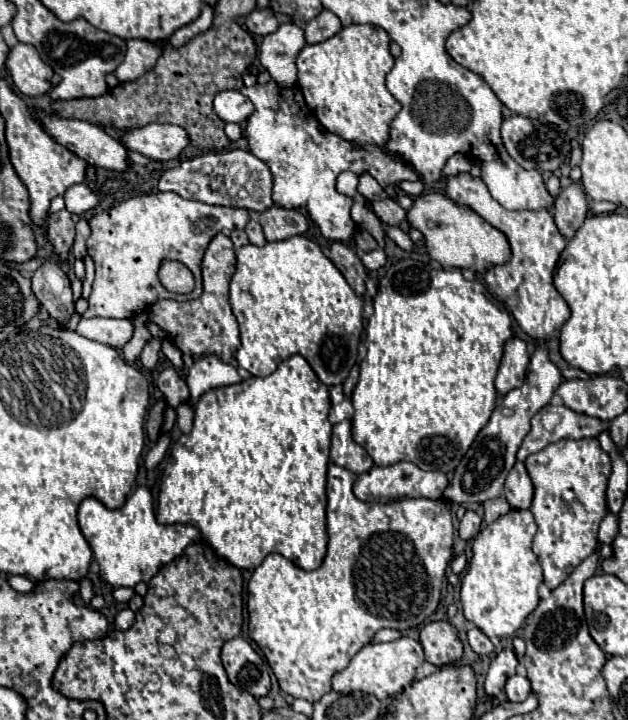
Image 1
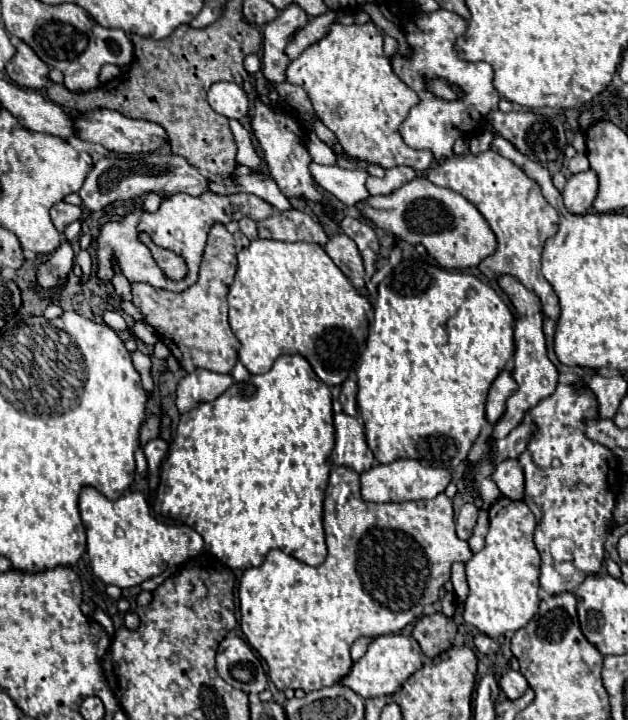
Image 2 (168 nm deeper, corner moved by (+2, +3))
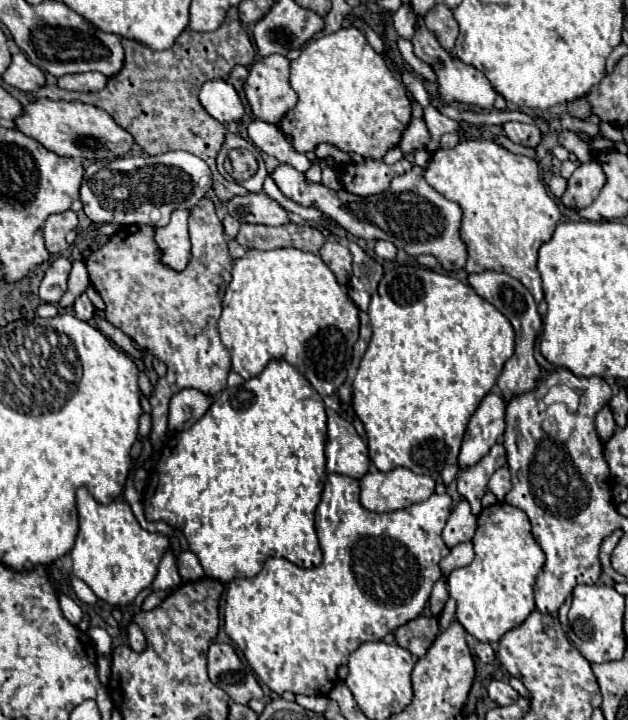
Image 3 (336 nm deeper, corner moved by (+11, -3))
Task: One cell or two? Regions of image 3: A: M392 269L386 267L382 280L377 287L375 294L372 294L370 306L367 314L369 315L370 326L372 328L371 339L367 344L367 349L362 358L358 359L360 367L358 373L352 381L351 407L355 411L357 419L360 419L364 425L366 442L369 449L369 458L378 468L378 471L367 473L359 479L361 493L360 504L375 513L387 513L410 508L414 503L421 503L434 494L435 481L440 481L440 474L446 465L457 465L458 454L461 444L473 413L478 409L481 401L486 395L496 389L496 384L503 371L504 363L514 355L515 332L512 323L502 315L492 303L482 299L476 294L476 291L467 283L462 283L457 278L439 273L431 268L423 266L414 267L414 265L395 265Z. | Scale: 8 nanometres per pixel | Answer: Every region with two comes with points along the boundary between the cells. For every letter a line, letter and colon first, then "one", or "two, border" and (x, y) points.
A: two, border (378, 470), (387, 471), (396, 466), (405, 466), (416, 473), (428, 474), (435, 480)

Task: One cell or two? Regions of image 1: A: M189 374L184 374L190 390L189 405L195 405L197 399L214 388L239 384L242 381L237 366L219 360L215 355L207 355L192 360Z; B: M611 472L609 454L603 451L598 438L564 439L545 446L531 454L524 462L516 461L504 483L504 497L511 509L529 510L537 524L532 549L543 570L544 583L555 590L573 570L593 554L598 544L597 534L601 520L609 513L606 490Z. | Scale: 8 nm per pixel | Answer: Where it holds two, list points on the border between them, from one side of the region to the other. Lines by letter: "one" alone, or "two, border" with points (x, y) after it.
A: one
B: two, border (524, 462), (526, 472), (533, 486), (532, 500), (528, 509)

